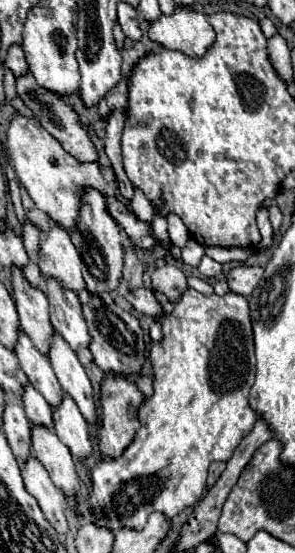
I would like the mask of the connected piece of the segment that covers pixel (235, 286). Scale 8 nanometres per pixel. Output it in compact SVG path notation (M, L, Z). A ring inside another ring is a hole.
M239 265L239 267L233 267L227 273L227 283L229 283L229 289L233 293L239 293L239 295L249 297L253 293L253 289L257 287L261 275L263 275L263 269L261 267Z

